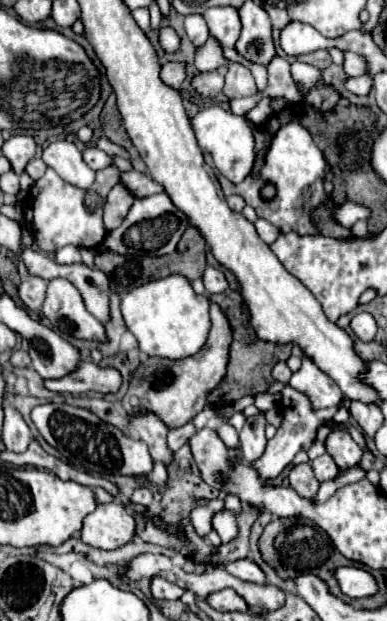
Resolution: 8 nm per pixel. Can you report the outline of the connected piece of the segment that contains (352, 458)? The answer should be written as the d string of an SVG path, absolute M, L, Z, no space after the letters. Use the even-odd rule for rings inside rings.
M333 430L325 442L325 448L327 452L333 456L335 464L341 468L341 470L349 470L349 468L355 468L359 462L361 462L361 448L357 446L357 442L351 438L349 432L343 432L343 430Z

